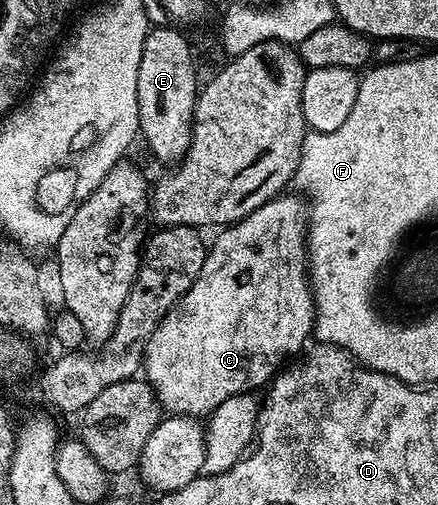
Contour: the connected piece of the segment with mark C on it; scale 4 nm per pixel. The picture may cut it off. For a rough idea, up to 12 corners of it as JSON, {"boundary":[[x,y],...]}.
{"boundary":[[308,208],[215,235],[148,338],[163,413],[257,393],[314,330]]}

